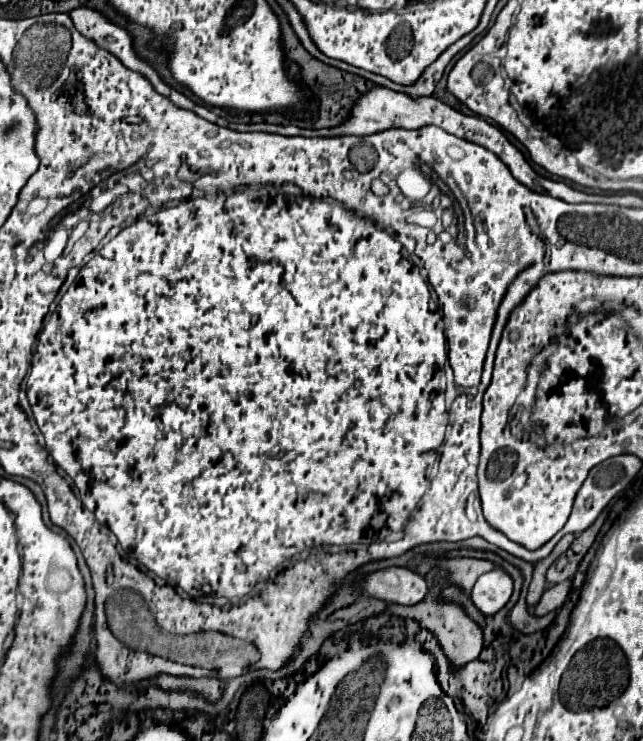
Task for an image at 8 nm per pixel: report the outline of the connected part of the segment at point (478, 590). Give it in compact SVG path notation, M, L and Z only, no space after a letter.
M500 568L482 574L470 592L475 607L484 616L496 614L510 600L510 594L512 594L512 578Z

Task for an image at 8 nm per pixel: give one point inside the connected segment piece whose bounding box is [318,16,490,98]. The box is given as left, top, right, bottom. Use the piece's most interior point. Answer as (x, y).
(425, 86)

